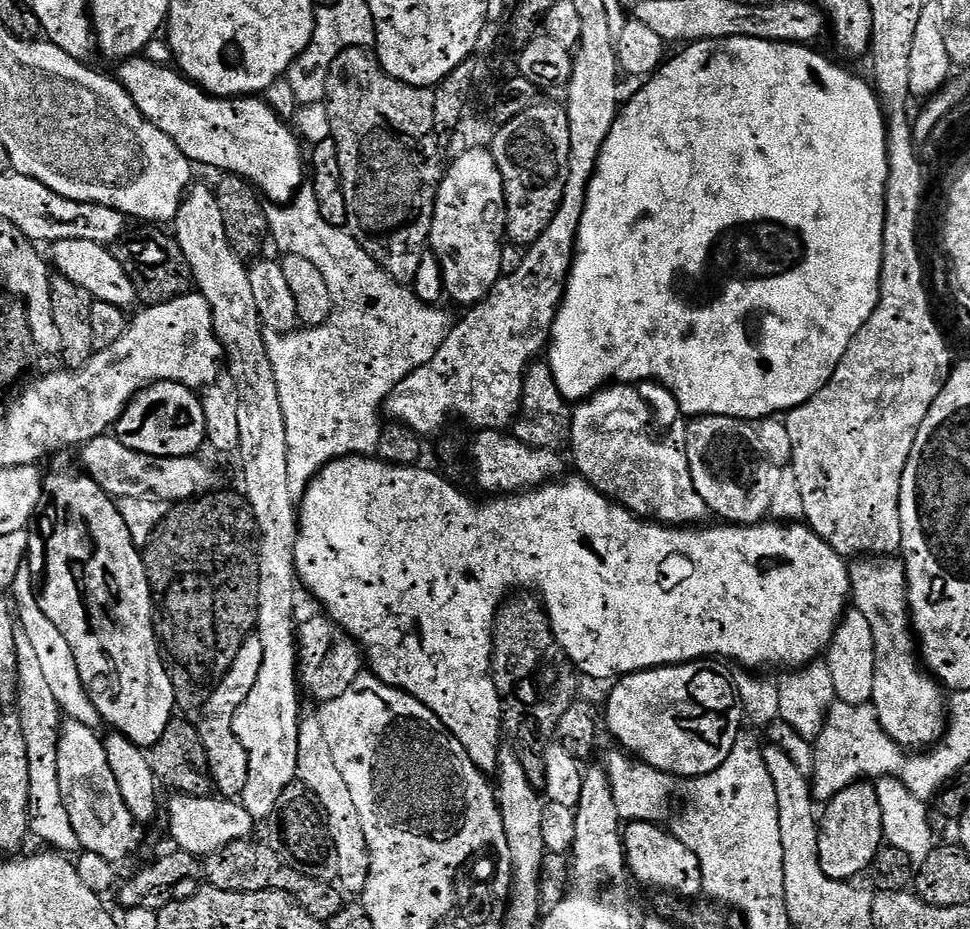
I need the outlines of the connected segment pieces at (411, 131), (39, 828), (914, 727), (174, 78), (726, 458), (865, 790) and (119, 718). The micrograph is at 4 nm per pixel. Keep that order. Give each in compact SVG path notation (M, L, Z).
M347 48L338 54L338 58L334 58L329 68L326 96L331 139L338 146L342 190L346 194L346 231L375 258L385 272L400 284L411 285L426 255L436 195L442 179L440 148L434 135L434 91L430 88L411 88L398 82L384 72L384 67L371 51Z
M20 625L14 627L14 644L17 653L17 686L15 711L20 713L22 734L26 734L26 758L30 764L30 832L41 840L41 845L61 854L76 854L81 851L78 834L70 826L70 814L62 802L62 790L58 786L58 742L62 713L58 698L50 690L47 679L40 669L30 638Z
M895 555L862 556L848 564L848 577L852 583L851 603L862 614L866 614L870 630L874 630L876 669L874 694L870 703L882 722L882 728L905 750L928 748L932 743L933 747L943 737L946 727L946 692L936 678L927 674L918 663L918 641L912 630L912 618L908 607L908 575L904 569L904 561Z
M133 58L131 60L123 61L119 65L120 73L118 73L118 79L120 85L126 89L128 92L128 97L134 102L134 106L138 106L138 110L144 117L150 121L150 123L155 126L158 130L162 130L162 134L166 134L170 138L170 142L174 142L174 146L178 146L178 150L182 150L182 154L185 158L192 161L193 165L200 166L210 166L212 168L218 169L218 172L241 176L245 180L249 181L250 184L260 194L273 205L279 206L281 204L288 204L289 201L298 193L300 188L303 187L304 181L302 178L306 176L306 160L302 158L302 147L299 137L295 134L295 131L285 122L282 121L279 116L277 116L273 110L267 105L267 103L260 99L259 97L215 97L209 95L204 91L203 88L199 88L197 84L192 83L192 81L185 79L181 76L179 71L175 67L165 66L162 64L152 64L149 60L143 58Z
M697 416L687 425L690 478L694 478L694 490L702 494L709 513L730 524L761 523L771 513L774 490L792 462L790 434L784 420Z
M861 782L846 786L836 797L823 805L819 817L820 841L818 858L822 874L835 880L855 881L856 875L867 873L874 854L885 843L882 820L882 806L879 805L876 784Z
M60 468L57 472L47 473L44 476L44 496L46 497L46 504L52 507L48 512L49 518L52 519L52 529L45 536L29 535L27 552L27 559L30 561L33 573L40 574L40 571L44 568L44 585L41 583L38 588L42 614L46 614L46 618L50 618L50 622L54 622L54 626L58 626L62 638L66 638L66 642L70 642L70 650L74 654L74 662L78 666L82 686L88 692L90 702L94 702L101 721L105 725L109 724L112 727L109 729L115 730L119 735L130 738L130 742L134 742L139 748L145 750L152 748L154 742L158 742L158 738L162 738L162 730L166 730L166 726L173 720L175 712L172 711L177 711L178 705L174 694L174 686L170 682L167 671L162 670L161 650L150 650L148 618L154 612L154 605L150 582L146 578L146 566L144 565L141 549L134 546L134 542L130 538L130 530L126 530L126 522L122 518L117 501L105 494L98 486L98 482L91 480L83 471L71 472L68 468Z

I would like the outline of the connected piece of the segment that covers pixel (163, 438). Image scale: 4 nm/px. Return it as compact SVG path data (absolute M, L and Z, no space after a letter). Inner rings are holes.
M160 380L157 384L149 384L126 406L126 410L114 425L114 435L122 442L122 446L138 454L162 458L195 457L199 453L196 451L206 444L206 414L202 414L200 396L193 389L178 382Z

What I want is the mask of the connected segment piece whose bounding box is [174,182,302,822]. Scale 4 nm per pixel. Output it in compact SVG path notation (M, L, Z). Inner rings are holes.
M199 182L189 187L174 221L174 239L182 250L186 262L192 271L195 291L206 298L210 306L210 314L214 322L216 336L220 339L220 347L226 357L226 372L232 377L238 390L238 457L240 468L244 471L244 488L242 495L250 502L256 519L256 531L260 538L260 553L258 554L258 618L254 629L255 635L262 642L262 666L258 669L258 678L250 694L235 705L232 714L232 729L236 741L246 750L248 773L246 786L242 793L242 803L253 821L260 822L273 815L276 811L278 798L282 798L282 790L296 780L298 766L298 730L302 713L300 713L300 698L298 692L298 657L296 655L296 588L298 577L294 550L296 549L296 534L300 529L298 523L298 504L292 501L292 488L288 475L288 447L286 446L286 418L282 414L280 391L274 378L274 370L270 366L268 351L264 345L266 329L260 322L258 306L254 302L254 293L248 277L249 265L243 264L241 257L232 249L226 238L226 226L222 226L222 214L218 210L215 191Z

